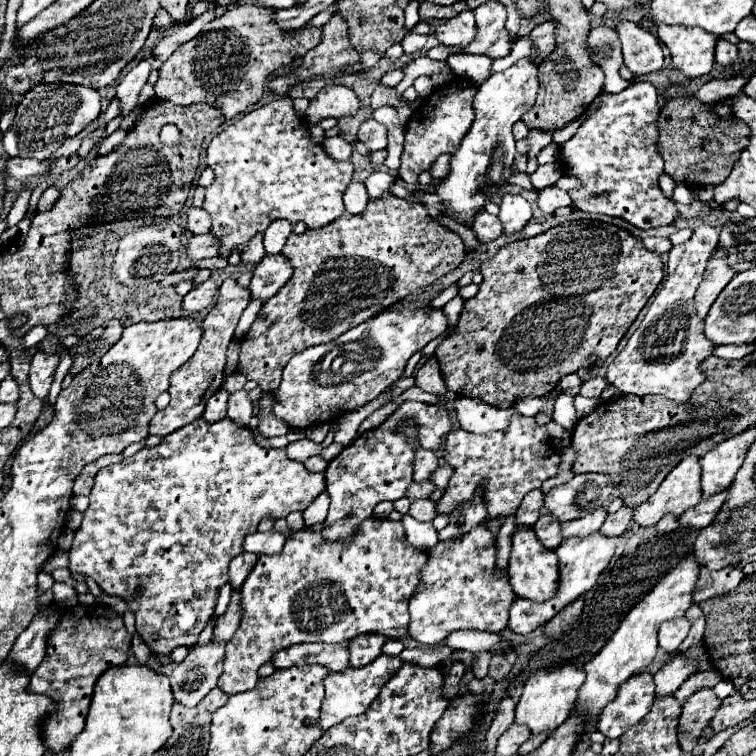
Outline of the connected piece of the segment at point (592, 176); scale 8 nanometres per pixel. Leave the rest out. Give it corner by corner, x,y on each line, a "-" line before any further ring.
645,80
631,82
625,92
617,96
601,94
601,98
599,110
581,124
601,128
579,128
577,134
561,146
561,166
565,174
581,182
579,188
569,190
573,206
583,212
623,218
641,230
673,224
679,218
679,210
659,188
663,158
657,150
659,104
653,84

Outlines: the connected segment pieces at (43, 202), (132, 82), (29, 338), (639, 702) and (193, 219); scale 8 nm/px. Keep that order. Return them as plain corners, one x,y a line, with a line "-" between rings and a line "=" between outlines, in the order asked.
47,188
47,192
41,196
39,200
39,212
45,212
45,208
51,208
55,202
57,202
57,196
61,192
57,188
=
141,60
117,86
115,90
115,98
121,102
121,116
131,114
133,108
137,108
137,98
139,98
139,90
143,88
143,84
147,82
147,76
151,72
151,66
147,60
=
35,326
31,332
27,332
25,336
23,336
23,340
25,340
25,346
37,346
45,336
49,334
49,330
47,330
47,326
=
635,674
617,690
615,700
611,700
599,714
597,730
607,738
619,738
625,730
635,726
653,704
653,676
=
189,208
187,212
187,230
191,234
207,234
211,228
211,218
203,208

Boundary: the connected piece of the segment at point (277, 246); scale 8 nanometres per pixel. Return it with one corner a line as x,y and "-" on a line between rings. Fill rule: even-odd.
275,220
263,234
263,244
265,244
265,252
269,254
279,254
289,238
289,234
293,232
291,224
285,224
285,220

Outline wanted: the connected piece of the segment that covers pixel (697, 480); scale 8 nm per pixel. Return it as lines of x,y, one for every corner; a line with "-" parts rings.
687,456
685,460
681,460
681,464
677,464
669,474
667,478
661,482
661,486
657,488
657,492
641,506
635,508
635,516
633,520
639,524
639,526
655,526
663,516
671,514
675,518
679,518
685,510
697,506
701,502
701,464
699,464
699,458
697,456

